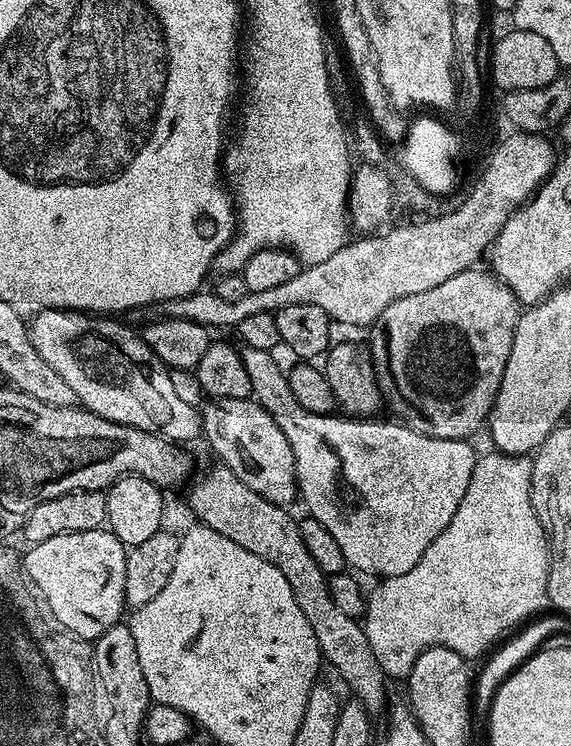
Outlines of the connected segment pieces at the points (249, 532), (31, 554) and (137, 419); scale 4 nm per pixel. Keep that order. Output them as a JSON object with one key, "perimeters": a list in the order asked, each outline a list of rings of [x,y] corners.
{"perimeters":[[[[216,462],[213,465],[213,468],[209,472],[202,473],[198,480],[193,479],[187,489],[189,490],[188,504],[192,507],[193,514],[197,516],[195,519],[210,530],[218,530],[222,538],[230,538],[230,542],[238,542],[242,550],[250,550],[250,554],[258,554],[258,558],[266,558],[270,566],[278,566],[278,570],[282,570],[286,582],[290,582],[290,590],[294,590],[294,598],[298,606],[302,606],[302,614],[306,614],[306,622],[310,622],[310,630],[314,630],[314,638],[320,647],[321,657],[327,663],[329,660],[336,667],[337,674],[352,687],[351,695],[361,700],[368,712],[379,714],[382,711],[383,713],[384,703],[388,700],[388,688],[384,685],[386,677],[382,666],[378,666],[378,658],[374,658],[374,650],[370,650],[370,642],[366,642],[361,621],[357,617],[348,616],[334,602],[328,585],[329,577],[318,566],[318,562],[310,558],[310,550],[306,550],[306,542],[302,542],[297,517],[292,517],[287,507],[272,504],[266,498],[254,494],[254,490],[250,490],[250,486],[240,481],[225,464]]],[[[107,527],[58,534],[38,542],[23,553],[27,574],[41,600],[52,611],[52,619],[66,632],[84,642],[94,642],[106,630],[121,623],[126,603],[126,558],[128,548]]],[[[45,308],[31,317],[28,327],[28,337],[30,342],[34,342],[34,350],[38,350],[38,354],[42,354],[42,358],[46,362],[46,366],[51,366],[59,376],[66,381],[66,386],[70,386],[70,390],[74,390],[77,401],[89,412],[98,414],[102,418],[106,418],[110,422],[118,422],[125,424],[131,428],[137,428],[143,432],[149,432],[155,436],[161,436],[162,439],[169,442],[185,442],[184,440],[200,440],[203,430],[204,421],[202,412],[199,407],[190,402],[182,402],[182,398],[178,398],[177,392],[174,390],[174,382],[172,381],[172,372],[164,367],[164,363],[157,358],[154,350],[150,350],[150,346],[142,339],[141,333],[131,332],[124,324],[119,324],[116,318],[93,318],[89,313],[83,310],[61,310],[58,308]]]]}

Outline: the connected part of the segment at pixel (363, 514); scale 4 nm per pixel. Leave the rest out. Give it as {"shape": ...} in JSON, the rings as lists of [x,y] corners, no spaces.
{"shape":[[[241,347],[240,357],[246,366],[246,374],[250,374],[252,396],[256,403],[261,404],[272,415],[274,422],[278,422],[282,434],[286,434],[286,442],[290,442],[290,450],[294,454],[294,466],[296,467],[298,496],[302,504],[304,500],[305,506],[308,507],[307,515],[313,520],[322,522],[322,526],[326,526],[326,530],[330,530],[330,534],[334,534],[334,542],[338,542],[338,546],[342,546],[345,565],[349,569],[357,568],[357,570],[352,569],[357,573],[365,572],[368,576],[376,576],[375,578],[401,576],[406,574],[406,570],[414,570],[418,558],[422,558],[422,554],[426,554],[426,546],[430,546],[430,542],[434,542],[434,538],[438,538],[438,534],[442,534],[442,530],[446,530],[446,526],[450,526],[450,518],[454,518],[454,512],[461,505],[462,498],[466,498],[466,488],[470,486],[470,476],[474,474],[474,466],[478,459],[478,452],[471,448],[471,443],[468,440],[434,438],[426,434],[418,434],[413,428],[408,428],[402,423],[387,424],[386,421],[380,420],[381,418],[353,418],[347,414],[308,412],[302,406],[298,406],[298,398],[294,398],[294,394],[290,394],[285,369],[283,367],[280,369],[280,364],[275,360],[275,355],[272,352]]]}

